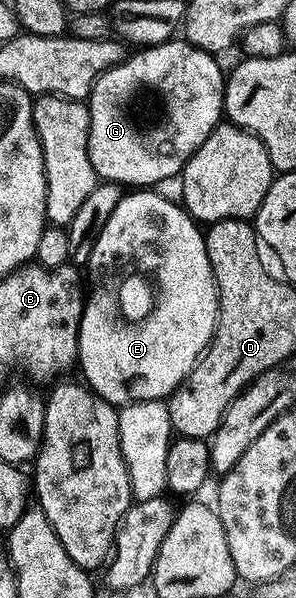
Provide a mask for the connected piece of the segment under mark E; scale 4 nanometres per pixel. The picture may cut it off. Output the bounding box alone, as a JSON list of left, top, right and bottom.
[77,189,217,405]

